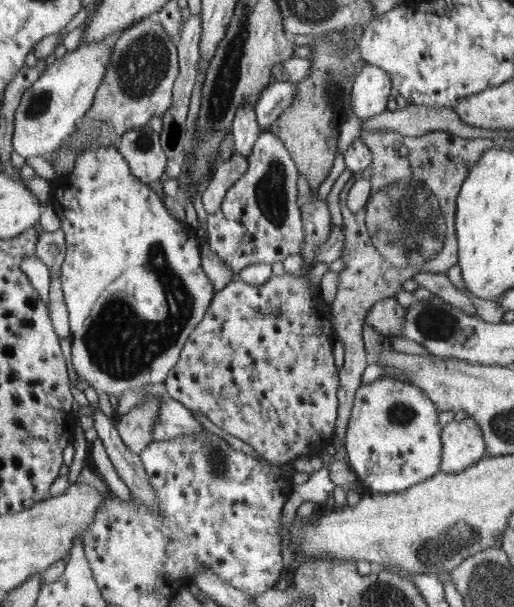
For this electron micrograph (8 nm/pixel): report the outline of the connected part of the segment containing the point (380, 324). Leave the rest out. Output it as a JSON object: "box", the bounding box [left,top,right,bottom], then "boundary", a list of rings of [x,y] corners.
{"box":[365,298,406,339],"boundary":[[[386,298],[374,304],[366,314],[365,321],[382,336],[390,339],[398,336],[406,325],[406,305],[398,303],[396,298]]]}

